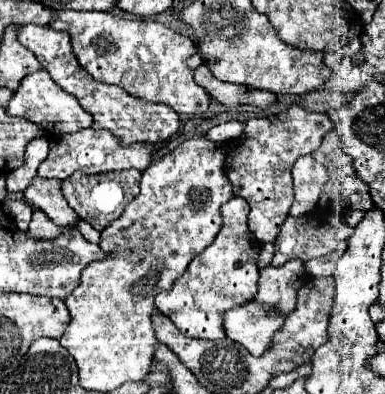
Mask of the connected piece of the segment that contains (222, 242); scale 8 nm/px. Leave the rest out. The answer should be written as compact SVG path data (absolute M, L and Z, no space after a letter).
M231 198L223 204L223 228L219 230L215 242L203 250L185 270L181 278L175 280L173 288L161 292L155 298L155 306L159 312L169 316L175 326L191 338L205 340L221 340L225 338L223 316L227 310L247 304L257 294L259 268L257 258L261 250L261 242L255 242L255 236L247 228L249 206L243 198Z

